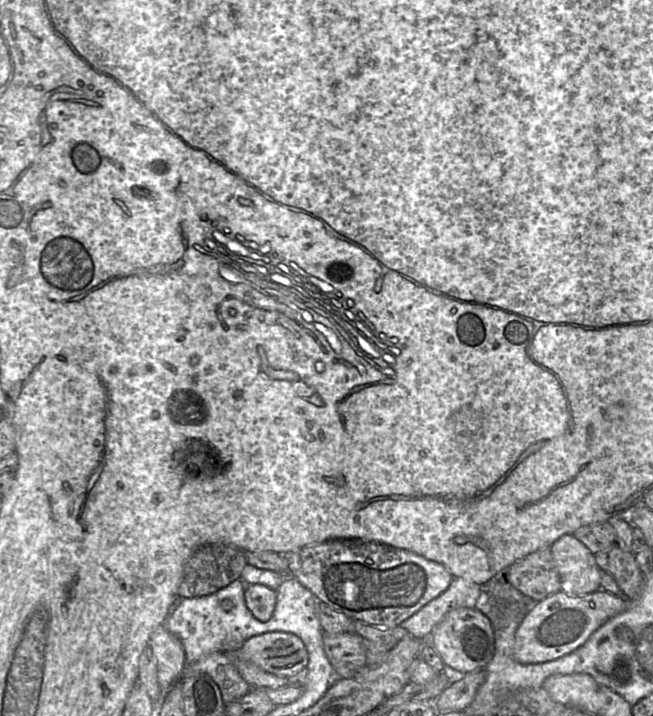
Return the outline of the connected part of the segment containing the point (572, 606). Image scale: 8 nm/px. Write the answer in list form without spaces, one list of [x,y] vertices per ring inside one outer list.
[[[599,590],[583,596],[559,591],[533,603],[515,632],[514,659],[520,664],[538,664],[558,659],[583,645],[605,622],[625,611],[630,600]]]

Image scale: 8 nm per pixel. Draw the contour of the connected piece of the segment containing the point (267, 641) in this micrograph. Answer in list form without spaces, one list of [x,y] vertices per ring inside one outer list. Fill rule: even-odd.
[[[267,632],[250,637],[237,656],[279,677],[295,675],[308,664],[308,652],[302,640],[287,632]]]

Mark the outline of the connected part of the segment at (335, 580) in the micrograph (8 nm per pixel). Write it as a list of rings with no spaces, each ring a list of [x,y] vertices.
[[[332,539],[281,553],[288,560],[288,573],[310,590],[320,602],[367,625],[394,628],[411,617],[450,586],[453,576],[445,567],[414,552],[375,541]]]

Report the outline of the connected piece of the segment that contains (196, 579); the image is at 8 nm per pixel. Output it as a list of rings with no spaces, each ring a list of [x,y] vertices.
[[[215,543],[196,549],[184,566],[182,579],[178,588],[180,599],[212,594],[240,578],[247,564],[243,550],[232,545]]]

